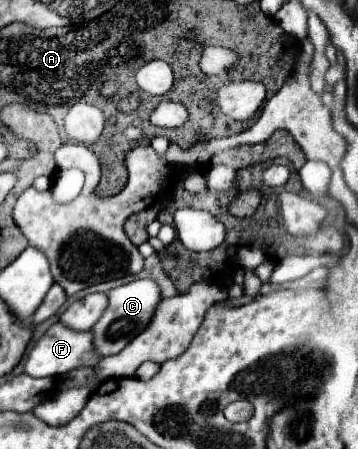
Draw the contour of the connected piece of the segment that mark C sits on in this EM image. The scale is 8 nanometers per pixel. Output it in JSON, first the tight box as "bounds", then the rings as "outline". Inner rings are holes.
{"bounds":[93,278,163,356],"outline":[[[143,278],[143,280],[133,280],[129,284],[123,284],[119,288],[113,288],[109,292],[109,310],[99,318],[97,326],[93,326],[95,334],[95,346],[101,356],[111,356],[121,352],[153,318],[157,304],[163,300],[161,288],[155,280]]]}

